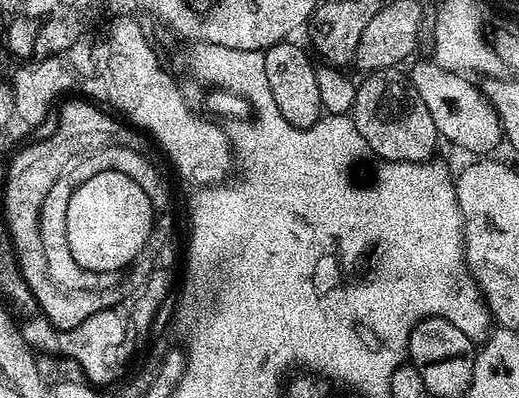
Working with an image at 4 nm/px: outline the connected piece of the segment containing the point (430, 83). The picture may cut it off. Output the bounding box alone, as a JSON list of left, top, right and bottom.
[409,62,501,154]

